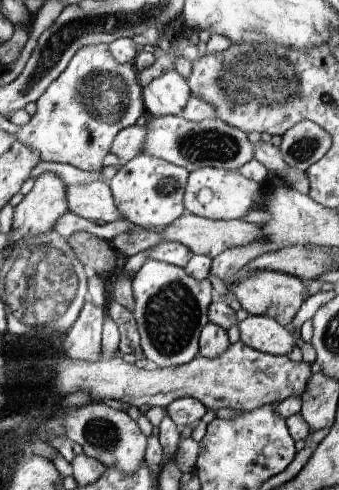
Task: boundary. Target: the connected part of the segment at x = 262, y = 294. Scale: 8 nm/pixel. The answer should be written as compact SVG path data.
M255 272L252 276L240 280L232 292L236 300L240 302L241 308L250 312L251 315L266 315L279 321L284 328L291 326L298 310L302 308L305 300L312 296L308 292L306 281L283 272Z

